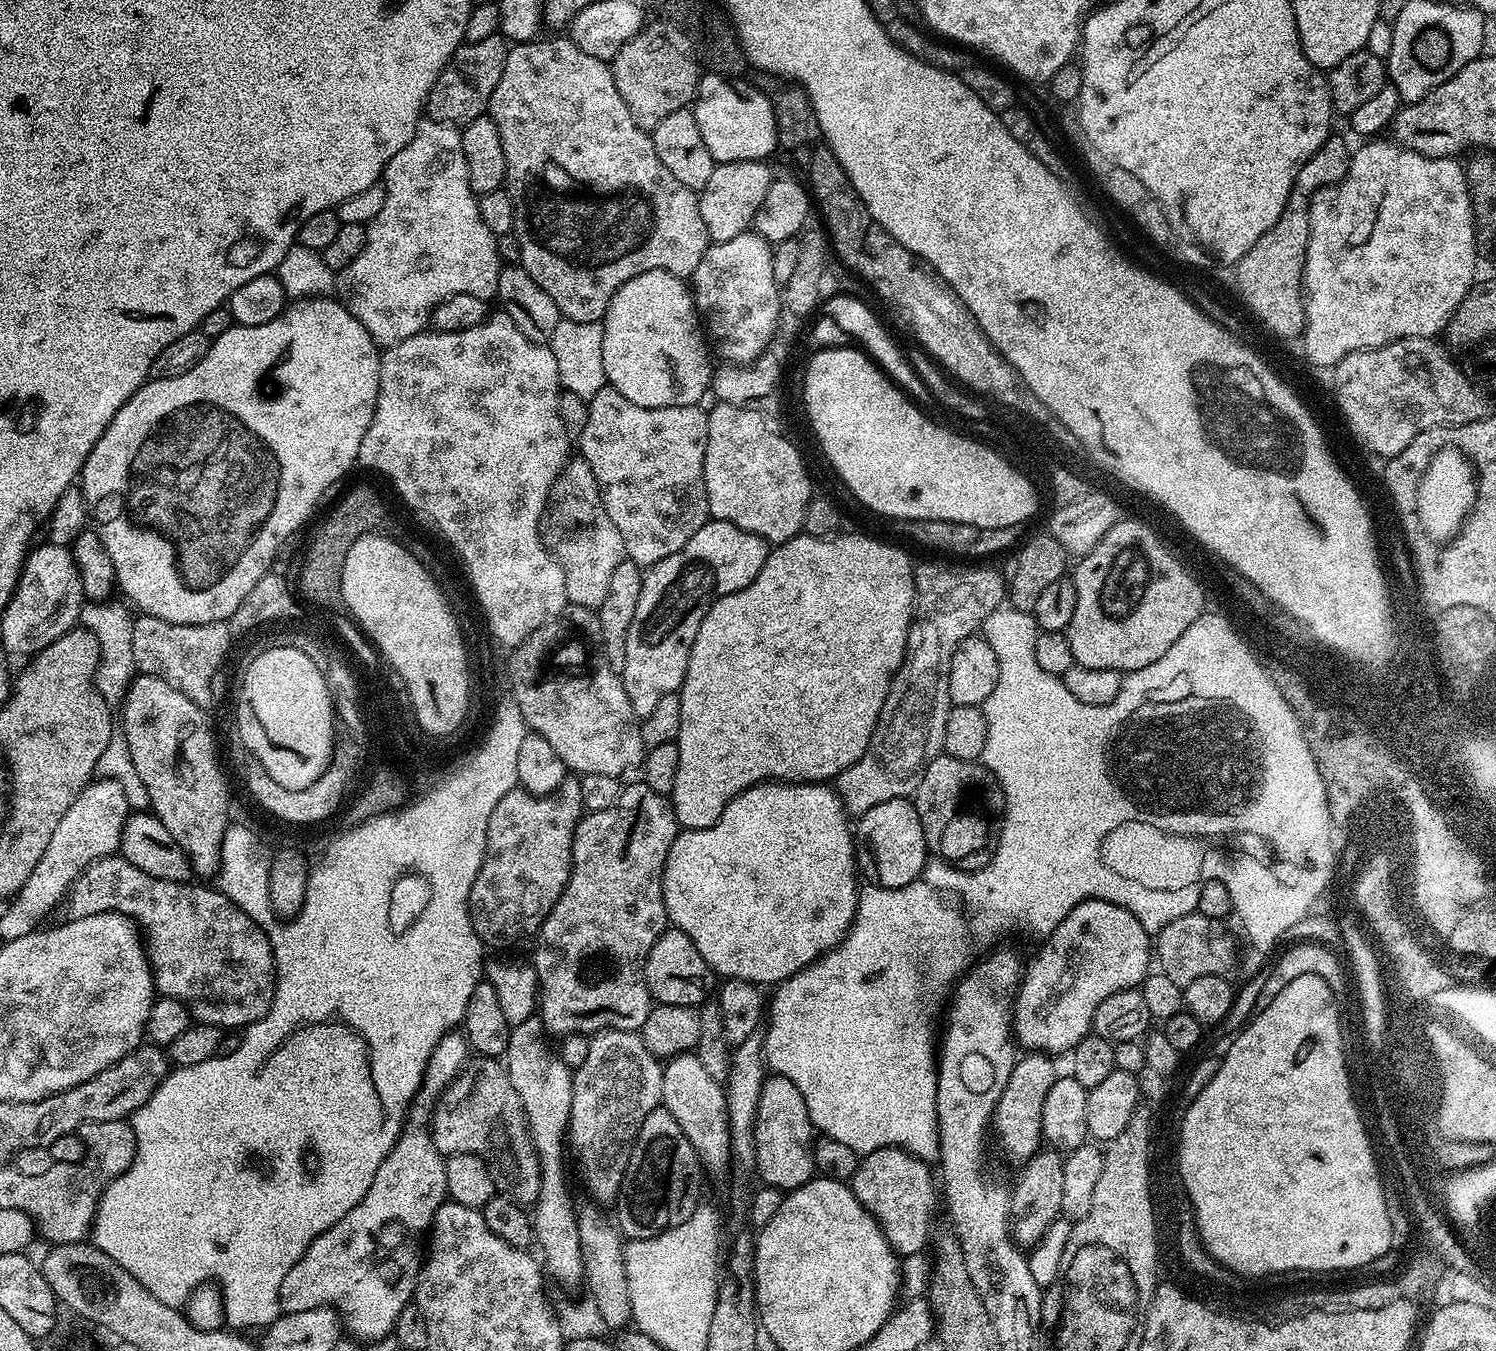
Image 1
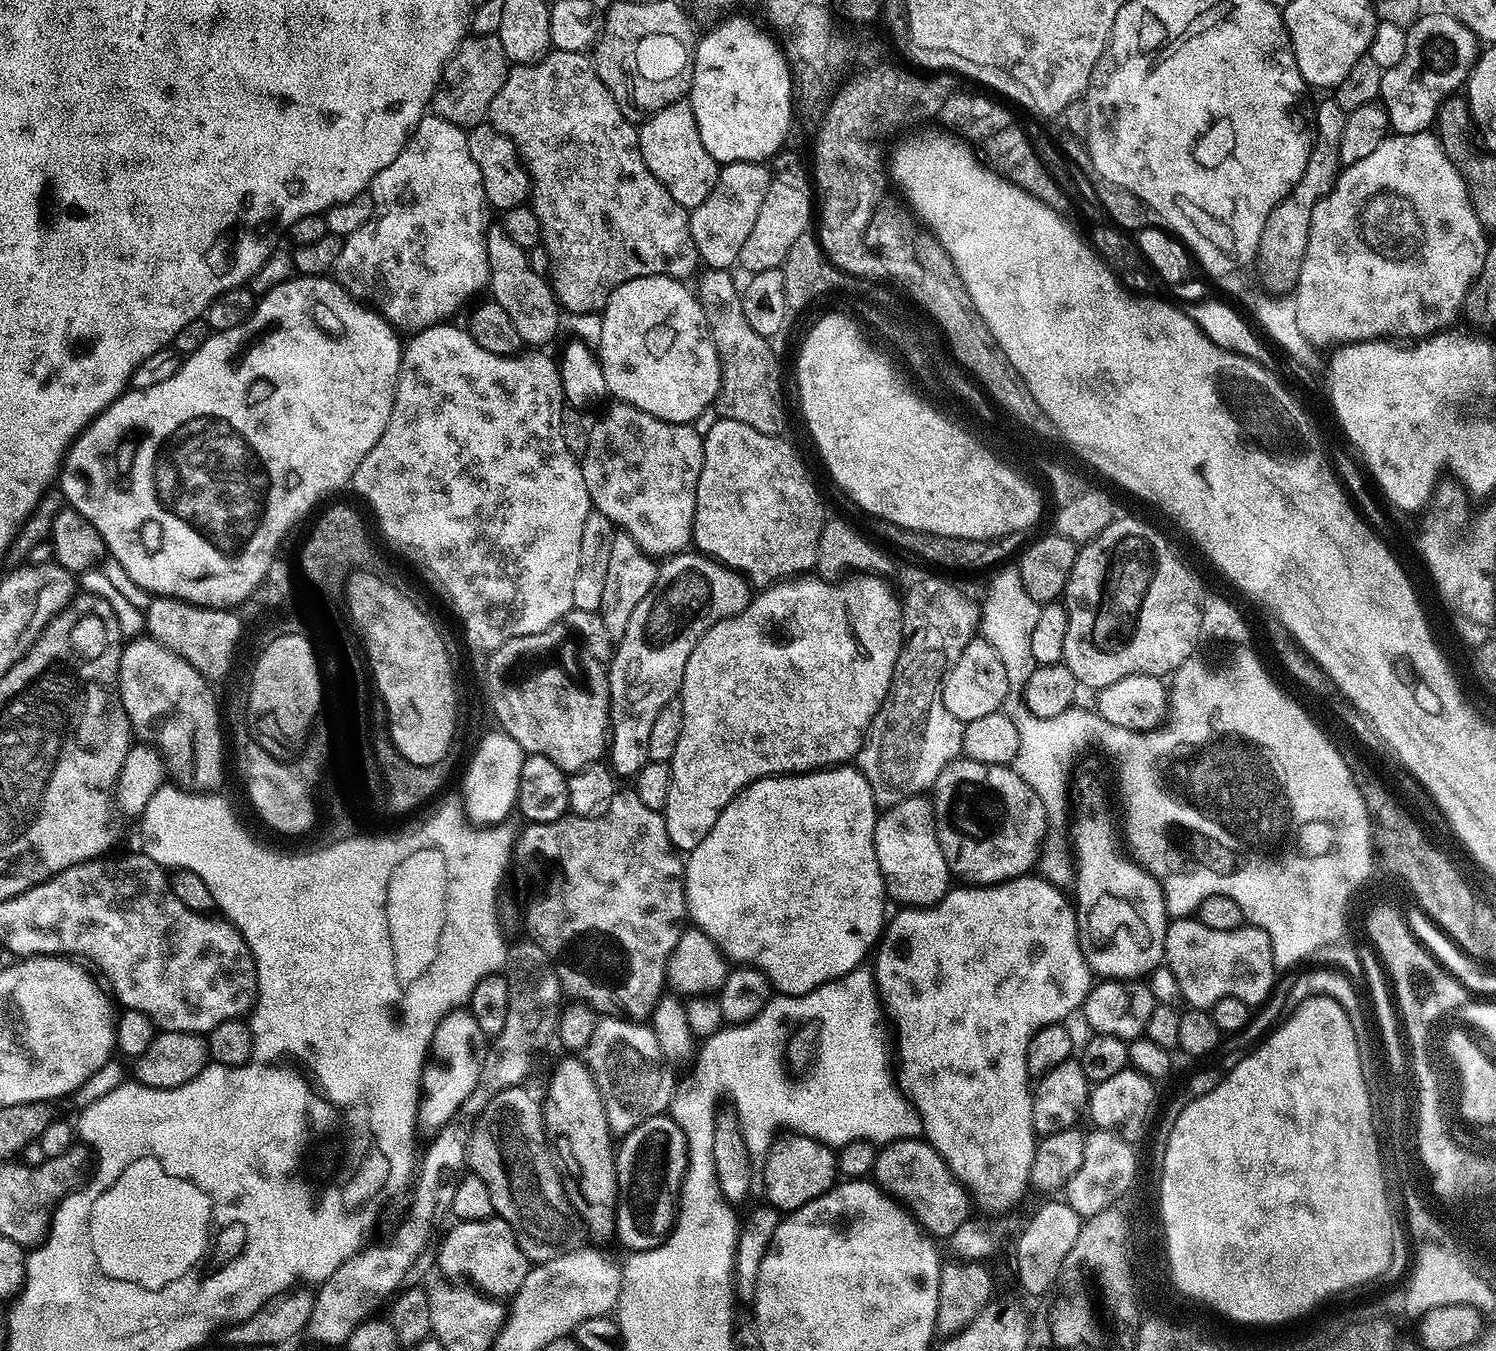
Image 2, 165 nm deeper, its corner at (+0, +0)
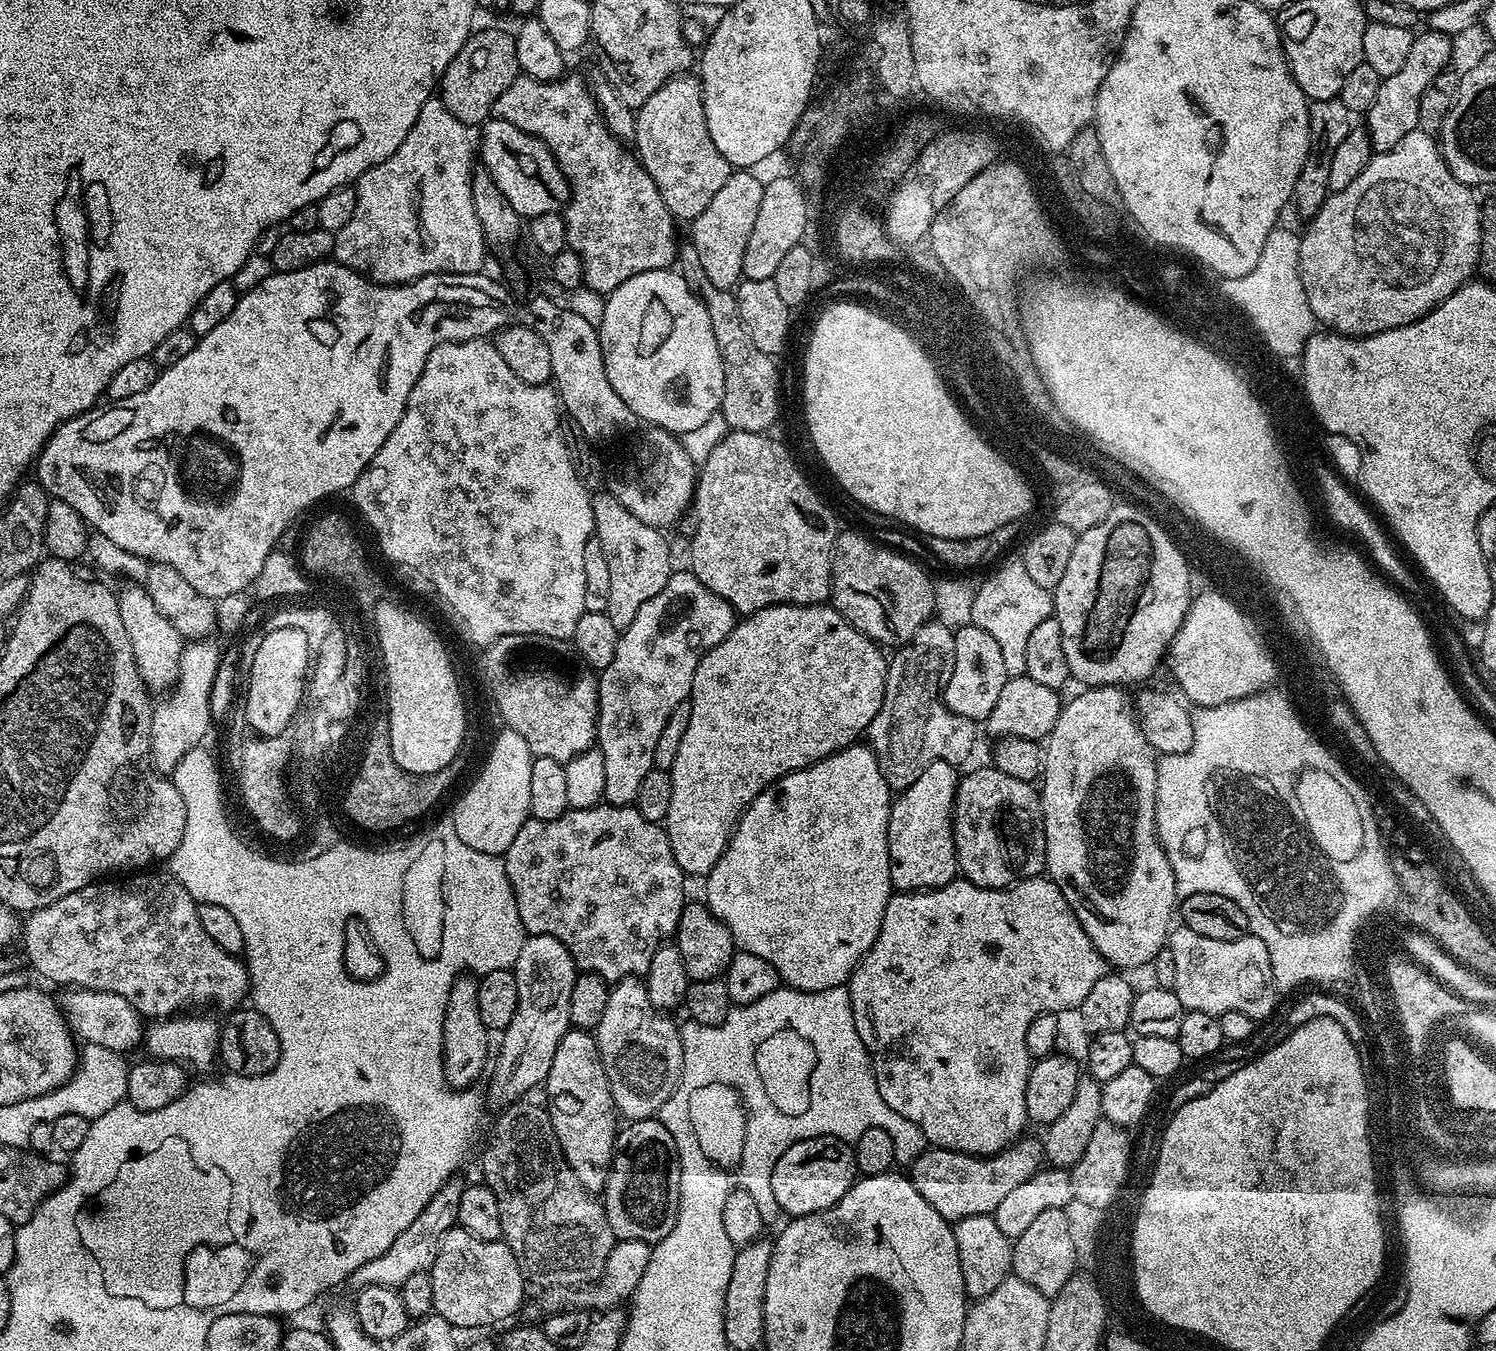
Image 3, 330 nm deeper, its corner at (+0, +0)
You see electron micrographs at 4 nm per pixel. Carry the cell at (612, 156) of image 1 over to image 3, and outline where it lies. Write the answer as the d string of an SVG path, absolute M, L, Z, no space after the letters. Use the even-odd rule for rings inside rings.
M521 74L506 86L506 90L502 90L502 94L498 94L492 116L502 122L510 122L510 126L518 126L518 130L526 130L526 134L537 136L552 151L557 166L568 180L570 195L562 215L567 247L580 256L584 267L583 287L607 294L622 286L622 282L634 278L634 274L672 268L677 263L677 221L666 202L662 202L662 194L658 194L654 178L650 178L639 159L629 149L628 153L622 140L607 128L585 77L583 80L580 76L565 74L559 80L535 80Z

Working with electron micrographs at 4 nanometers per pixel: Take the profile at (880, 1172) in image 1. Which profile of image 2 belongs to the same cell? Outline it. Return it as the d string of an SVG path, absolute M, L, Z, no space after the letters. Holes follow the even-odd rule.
M901 1138L881 1147L870 1173L878 1187L911 1212L916 1223L936 1238L947 1238L970 1218L970 1193L932 1149L927 1139Z

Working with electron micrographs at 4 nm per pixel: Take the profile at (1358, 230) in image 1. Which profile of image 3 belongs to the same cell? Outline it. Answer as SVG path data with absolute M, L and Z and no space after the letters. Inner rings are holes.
M1417 130L1406 134L1398 146L1394 146L1385 152L1378 152L1373 155L1371 162L1346 186L1346 190L1332 192L1324 199L1324 204L1318 210L1318 214L1313 216L1308 228L1300 236L1300 277L1308 290L1310 298L1310 310L1314 310L1317 316L1323 316L1341 331L1344 336L1372 336L1376 332L1385 332L1398 326L1412 324L1415 320L1421 320L1427 312L1432 312L1450 294L1458 291L1463 284L1469 283L1473 279L1480 263L1480 204L1471 187L1458 178L1446 166L1444 156L1440 152L1440 145L1425 130Z

